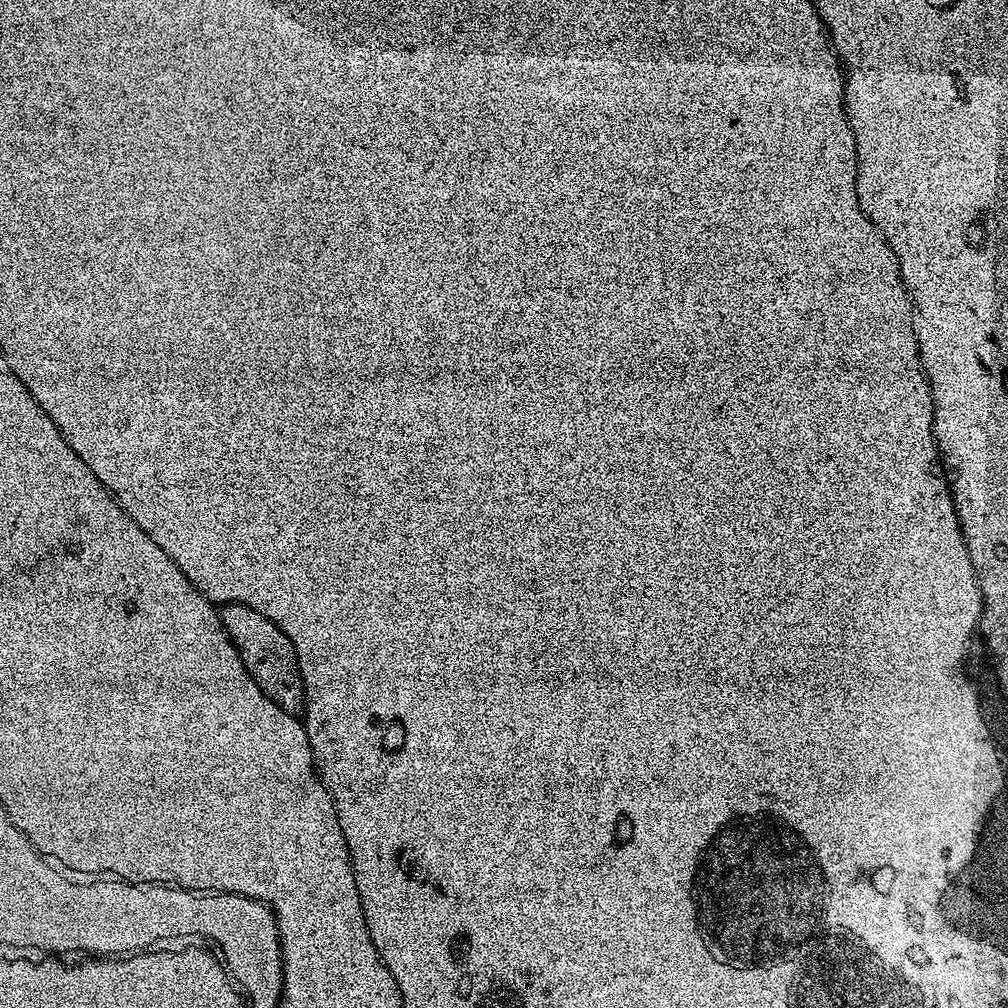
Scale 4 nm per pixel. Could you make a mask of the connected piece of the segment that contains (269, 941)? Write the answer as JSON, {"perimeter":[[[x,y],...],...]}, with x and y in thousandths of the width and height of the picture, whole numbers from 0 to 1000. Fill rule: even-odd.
{"perimeter":[[[222,885],[222,937],[215,940],[226,971],[240,982],[243,993],[277,993],[282,986],[282,955],[274,908],[265,897],[240,887]]]}

